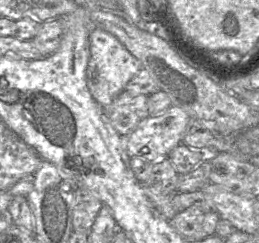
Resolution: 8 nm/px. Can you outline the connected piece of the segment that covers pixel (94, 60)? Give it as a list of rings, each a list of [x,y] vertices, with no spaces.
[[[101,28],[92,29],[90,33],[90,58],[86,70],[87,86],[93,99],[101,108],[109,106],[126,89],[129,81],[141,68],[141,62],[115,36]]]

